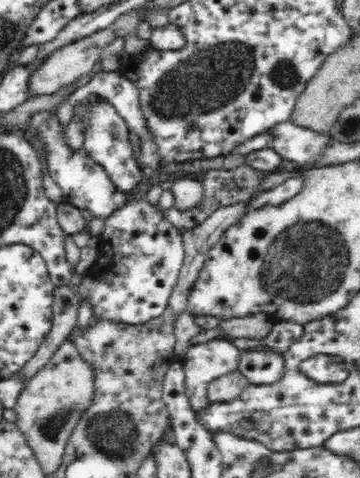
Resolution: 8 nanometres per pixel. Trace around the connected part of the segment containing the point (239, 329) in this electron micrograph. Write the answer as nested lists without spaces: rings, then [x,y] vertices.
[[[266,313],[246,315],[238,318],[221,319],[222,335],[236,339],[264,338],[270,332],[272,322]]]

